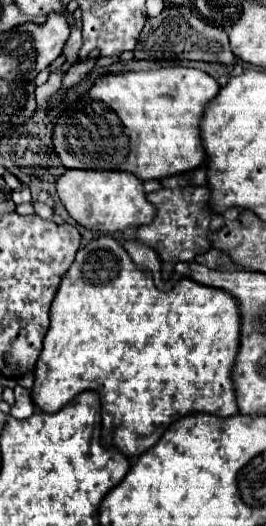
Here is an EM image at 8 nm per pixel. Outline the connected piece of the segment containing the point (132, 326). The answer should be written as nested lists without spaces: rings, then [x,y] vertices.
[[[102,236],[98,240],[88,242],[84,248],[78,250],[76,260],[72,262],[70,270],[64,274],[60,288],[56,292],[56,298],[52,302],[50,308],[50,328],[46,332],[44,338],[44,350],[40,354],[40,360],[36,364],[34,370],[34,388],[32,388],[32,398],[34,404],[40,406],[40,410],[44,412],[58,412],[60,408],[64,408],[68,404],[68,400],[72,400],[84,390],[98,390],[100,398],[102,398],[102,440],[108,446],[116,446],[118,450],[122,450],[126,456],[136,458],[142,452],[146,452],[148,448],[152,448],[162,432],[178,418],[186,416],[186,414],[196,414],[196,412],[206,412],[206,414],[216,414],[216,416],[232,416],[238,414],[238,404],[236,404],[236,392],[234,392],[234,384],[232,384],[232,368],[236,362],[236,354],[240,350],[240,308],[238,308],[238,300],[234,300],[234,296],[226,294],[226,290],[220,288],[204,288],[202,284],[190,280],[190,278],[182,278],[170,290],[170,292],[162,292],[154,286],[152,276],[148,276],[148,272],[136,268],[132,264],[132,260],[128,260],[128,252],[122,248],[120,242],[116,242],[110,236]]]

